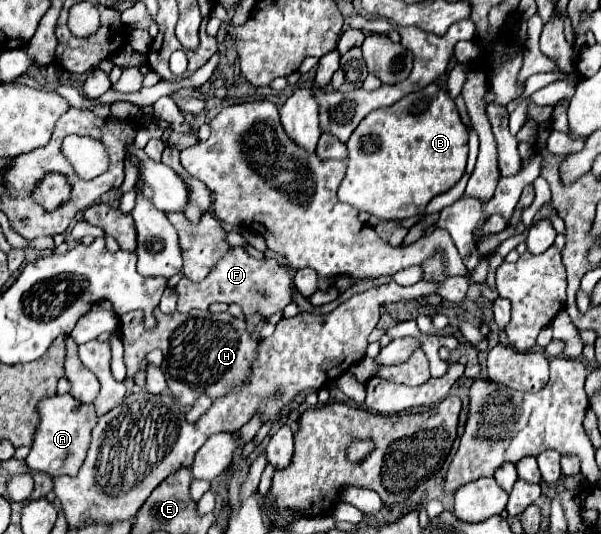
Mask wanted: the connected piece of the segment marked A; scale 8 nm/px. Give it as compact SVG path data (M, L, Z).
M56 394L52 398L42 398L36 406L38 410L38 428L34 434L34 442L30 448L30 454L26 456L26 464L30 470L40 470L50 476L74 476L78 474L86 450L90 446L90 432L92 432L98 416L94 412L93 404L84 404L74 400L70 394Z

